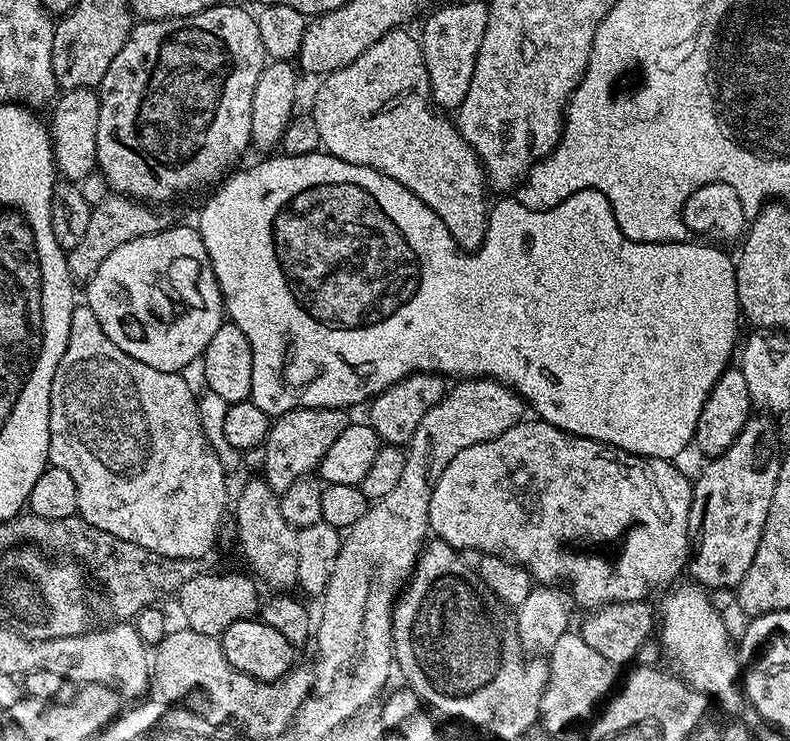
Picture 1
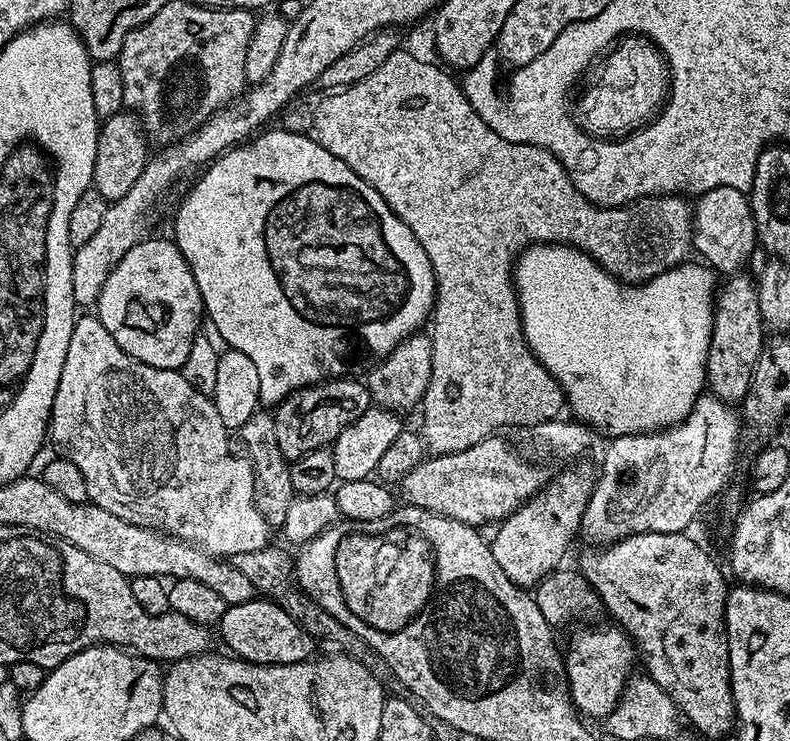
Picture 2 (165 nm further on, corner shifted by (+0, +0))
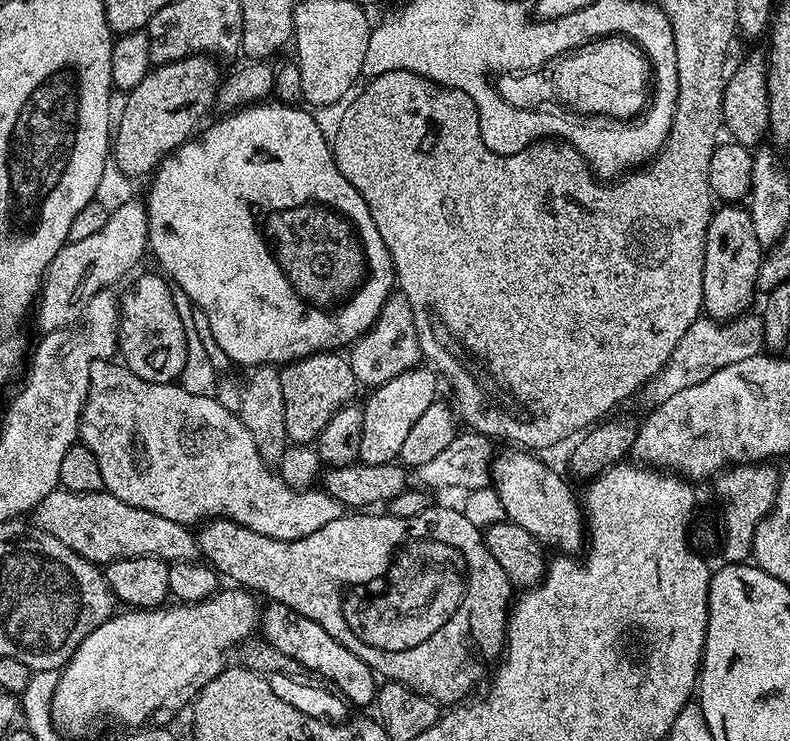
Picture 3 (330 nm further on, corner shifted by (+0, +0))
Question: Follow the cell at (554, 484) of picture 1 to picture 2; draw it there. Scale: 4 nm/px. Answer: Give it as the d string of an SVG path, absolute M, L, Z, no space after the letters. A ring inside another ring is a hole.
M500 434L488 436L466 450L445 456L429 455L400 480L398 492L402 500L404 495L403 503L473 526L502 522L546 483L546 475L540 469L543 467L502 437Z

